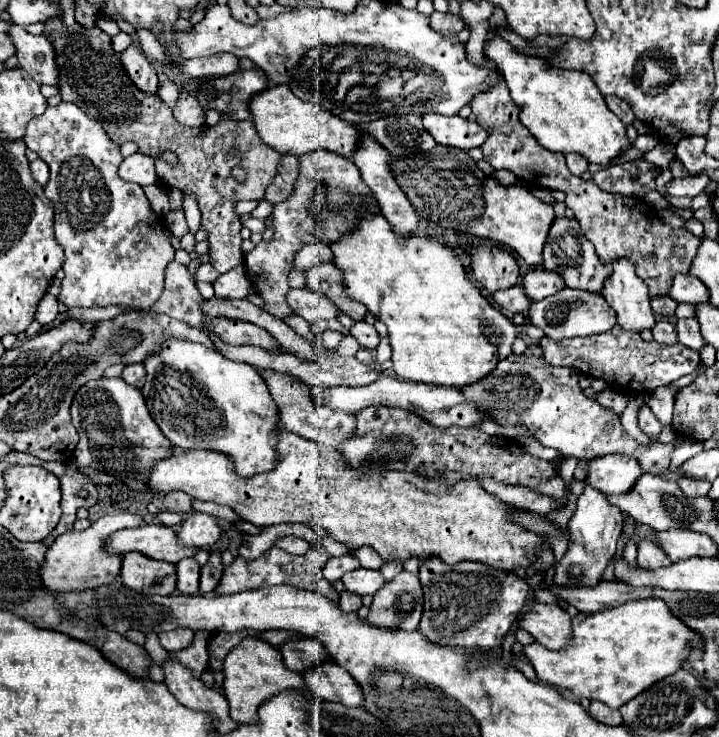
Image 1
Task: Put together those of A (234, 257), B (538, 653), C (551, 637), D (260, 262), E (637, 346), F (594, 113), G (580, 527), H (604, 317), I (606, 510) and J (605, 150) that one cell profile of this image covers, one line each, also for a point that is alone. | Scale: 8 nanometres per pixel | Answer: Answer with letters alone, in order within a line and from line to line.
A
B
C
D
E
F J
G I
H

